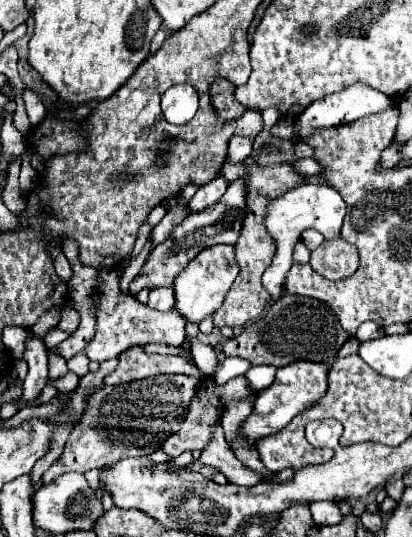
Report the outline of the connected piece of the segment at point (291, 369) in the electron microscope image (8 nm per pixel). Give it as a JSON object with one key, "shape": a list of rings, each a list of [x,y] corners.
{"shape":[[[304,360],[278,368],[276,380],[272,382],[272,386],[268,386],[266,390],[256,394],[254,410],[242,422],[240,436],[244,436],[250,444],[256,444],[258,438],[264,438],[264,436],[270,436],[270,434],[276,434],[278,430],[282,430],[296,414],[304,412],[308,406],[318,402],[322,398],[322,394],[326,394],[326,370],[328,370],[326,364],[304,362]]]}

